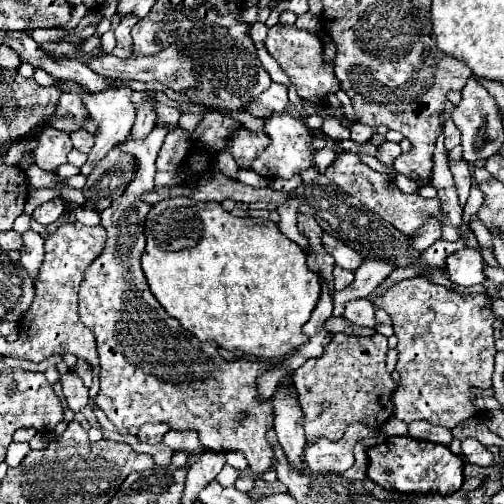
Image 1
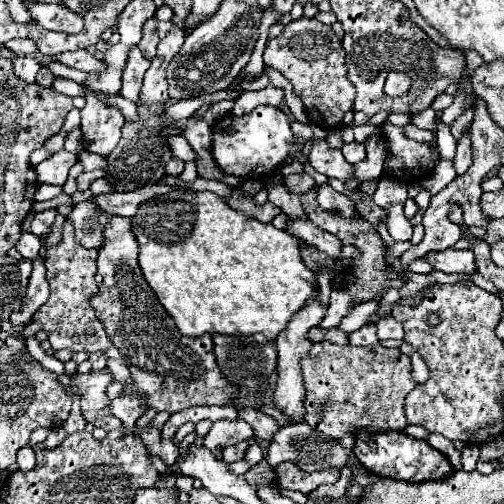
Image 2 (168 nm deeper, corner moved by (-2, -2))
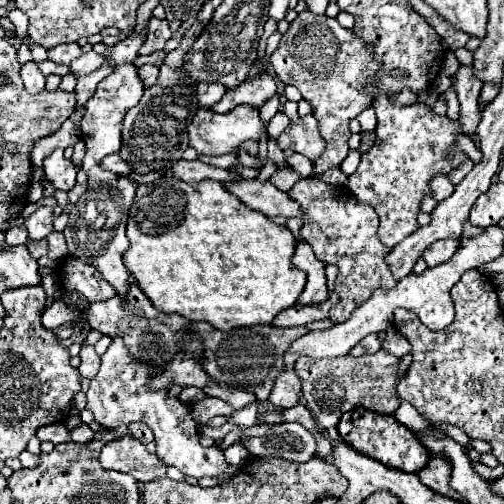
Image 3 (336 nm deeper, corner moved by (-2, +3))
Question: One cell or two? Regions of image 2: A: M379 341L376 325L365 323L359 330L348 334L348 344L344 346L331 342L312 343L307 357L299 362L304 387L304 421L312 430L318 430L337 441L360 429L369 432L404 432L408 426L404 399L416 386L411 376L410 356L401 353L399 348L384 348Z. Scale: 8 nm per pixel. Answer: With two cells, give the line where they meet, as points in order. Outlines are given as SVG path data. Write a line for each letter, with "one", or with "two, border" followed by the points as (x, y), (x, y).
A: two, border (348, 344), (358, 346), (378, 344)

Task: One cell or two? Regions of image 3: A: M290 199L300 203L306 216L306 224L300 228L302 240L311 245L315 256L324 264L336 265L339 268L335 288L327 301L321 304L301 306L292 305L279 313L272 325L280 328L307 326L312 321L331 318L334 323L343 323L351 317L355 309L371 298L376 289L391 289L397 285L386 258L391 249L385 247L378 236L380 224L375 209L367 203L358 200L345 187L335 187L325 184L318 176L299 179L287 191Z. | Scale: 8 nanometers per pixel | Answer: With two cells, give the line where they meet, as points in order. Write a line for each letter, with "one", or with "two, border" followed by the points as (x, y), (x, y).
A: two, border (334, 289), (339, 300), (330, 309), (330, 317)

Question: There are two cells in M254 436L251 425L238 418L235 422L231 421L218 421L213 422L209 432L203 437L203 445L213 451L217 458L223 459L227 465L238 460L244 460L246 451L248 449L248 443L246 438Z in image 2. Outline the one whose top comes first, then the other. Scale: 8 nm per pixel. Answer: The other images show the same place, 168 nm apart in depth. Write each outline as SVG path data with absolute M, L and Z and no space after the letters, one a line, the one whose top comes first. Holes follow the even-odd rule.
M238 418L235 422L213 422L209 432L203 437L203 445L213 451L217 458L222 459L223 449L246 441L254 436L251 425Z
M246 441L239 442L239 444L234 444L228 448L224 448L222 459L227 465L232 462L237 462L238 460L244 460L247 449L248 443Z

